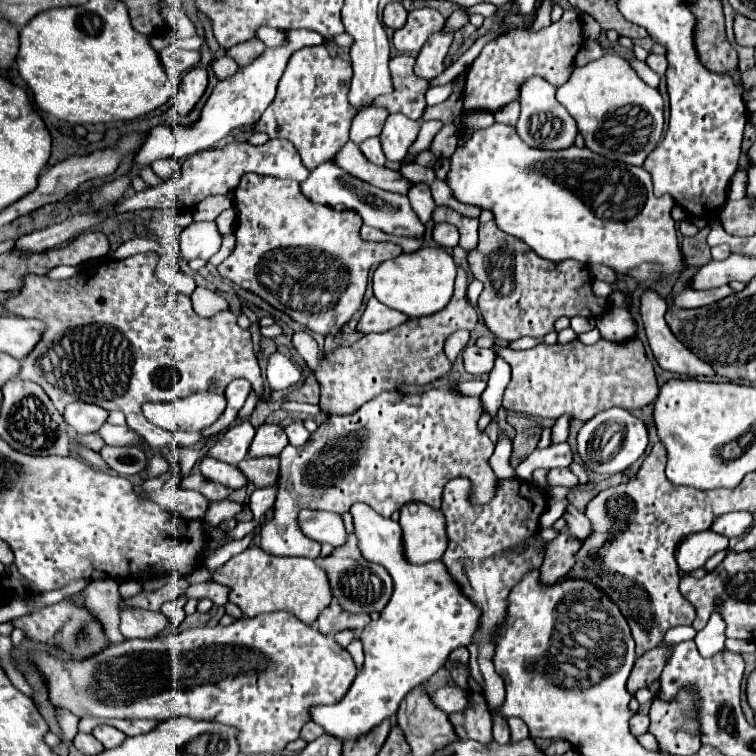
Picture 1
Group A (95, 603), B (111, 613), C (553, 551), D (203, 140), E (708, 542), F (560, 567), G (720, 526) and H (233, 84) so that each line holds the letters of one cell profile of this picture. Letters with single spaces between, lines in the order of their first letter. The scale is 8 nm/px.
A B
C F
D H
E
G

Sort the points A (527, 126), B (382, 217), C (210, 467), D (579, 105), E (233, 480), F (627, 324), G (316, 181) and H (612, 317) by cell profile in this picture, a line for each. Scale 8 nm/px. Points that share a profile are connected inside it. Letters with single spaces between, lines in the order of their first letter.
A
B G
C E
D
F H

